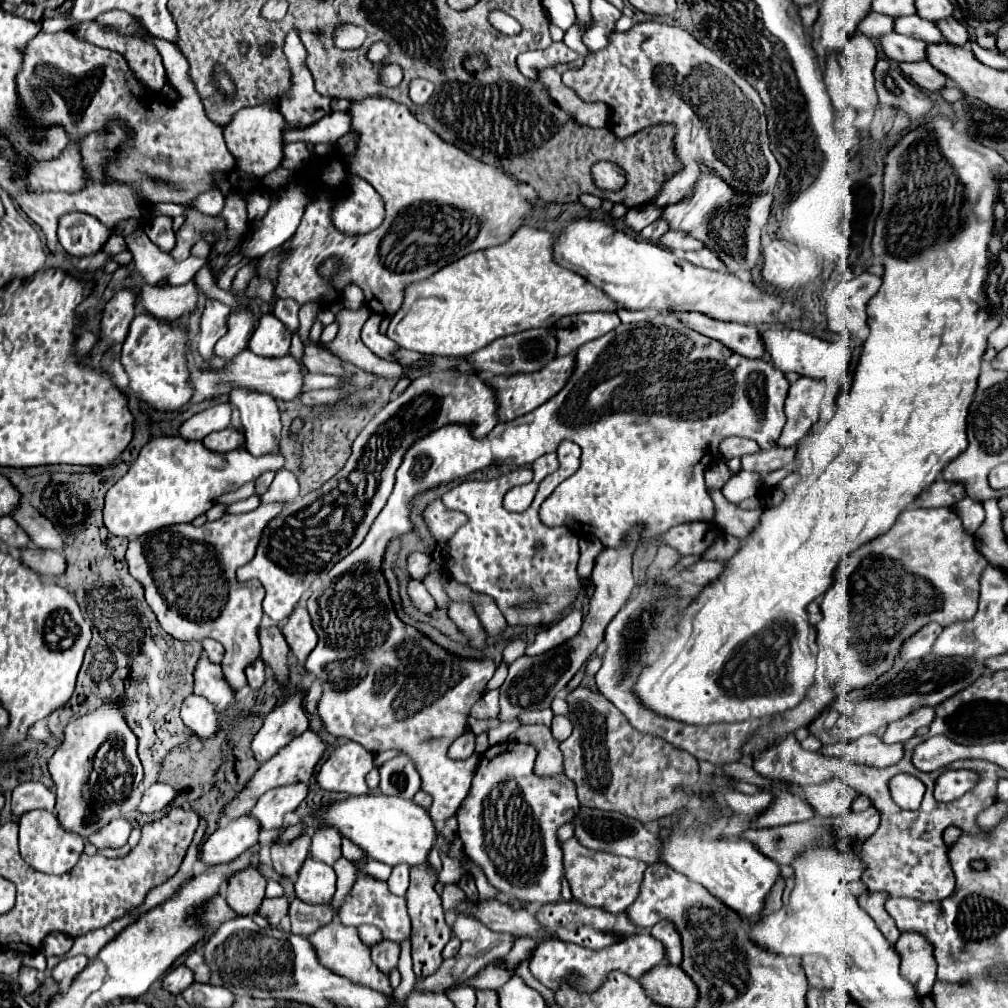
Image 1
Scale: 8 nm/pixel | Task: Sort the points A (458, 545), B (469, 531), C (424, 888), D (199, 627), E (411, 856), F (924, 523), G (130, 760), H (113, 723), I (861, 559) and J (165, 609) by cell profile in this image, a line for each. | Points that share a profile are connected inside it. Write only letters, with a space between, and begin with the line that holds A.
A B
C
D J
E
F I
G H

